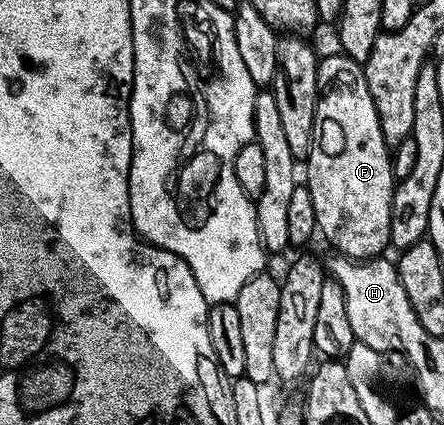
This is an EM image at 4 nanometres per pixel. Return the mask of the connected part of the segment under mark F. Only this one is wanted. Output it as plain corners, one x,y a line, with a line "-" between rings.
342,54
336,56
323,56
319,61
319,101
313,114
313,142
311,152
305,158
307,164
307,177
305,183
309,194
313,194
313,207
317,209
317,229
332,244
334,251
341,256
348,256
351,260
373,260
384,255
383,251
388,251
391,235
389,234
389,210
391,209
391,199
395,193
396,179
395,173
391,171
393,156
389,151
389,145
381,134
381,126
377,118
377,110
373,106
373,98
369,94
369,86
365,82
363,66
358,64
353,58

